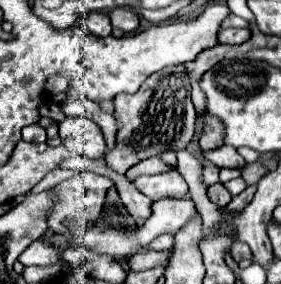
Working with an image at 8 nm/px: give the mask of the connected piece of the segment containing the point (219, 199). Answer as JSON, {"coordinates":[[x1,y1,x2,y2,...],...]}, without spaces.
{"coordinates":[[218,182,218,184,212,184,212,186,208,188,208,198,210,198,214,204,226,208,226,206,230,204,230,200,232,200,232,194,226,190,226,186,224,186,222,182]]}

